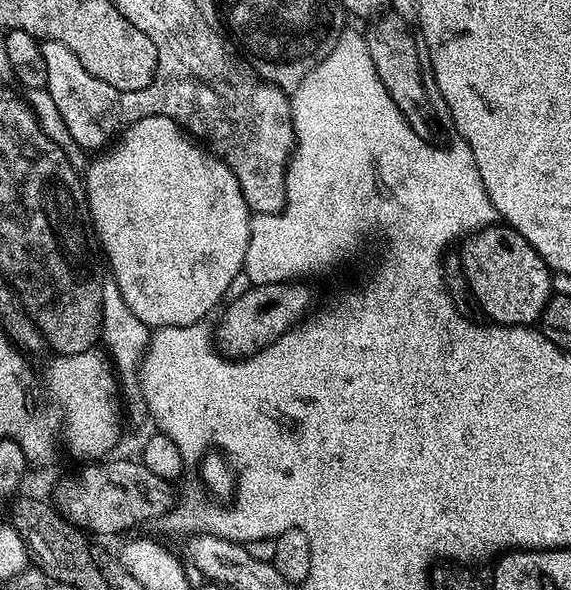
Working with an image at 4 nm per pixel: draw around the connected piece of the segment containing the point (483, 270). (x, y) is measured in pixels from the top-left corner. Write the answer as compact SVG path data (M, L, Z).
M493 225L478 232L463 249L463 275L490 322L504 327L538 324L553 296L553 272L511 227Z

